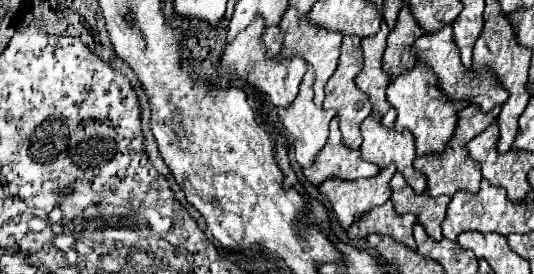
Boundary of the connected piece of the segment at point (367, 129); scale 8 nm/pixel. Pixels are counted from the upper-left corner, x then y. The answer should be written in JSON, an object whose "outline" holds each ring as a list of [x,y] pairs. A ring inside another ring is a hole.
{"outline":[[[370,113],[368,119],[362,123],[362,153],[364,159],[386,167],[394,163],[400,173],[404,173],[404,179],[408,185],[414,189],[414,193],[422,193],[426,189],[426,175],[416,171],[412,167],[412,159],[416,157],[416,147],[414,147],[414,135],[404,129],[388,129],[382,125],[382,115],[380,113]]]}

